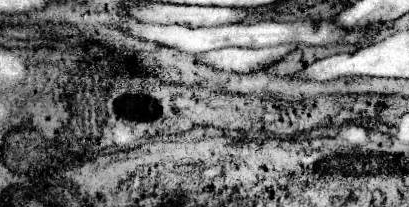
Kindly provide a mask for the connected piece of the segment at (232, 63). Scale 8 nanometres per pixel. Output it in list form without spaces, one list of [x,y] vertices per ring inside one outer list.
[[[274,46],[274,48],[222,48],[222,50],[212,50],[206,54],[200,54],[200,62],[208,64],[216,70],[226,70],[226,72],[252,72],[258,68],[264,68],[268,64],[274,64],[288,52],[296,50],[294,46]]]

